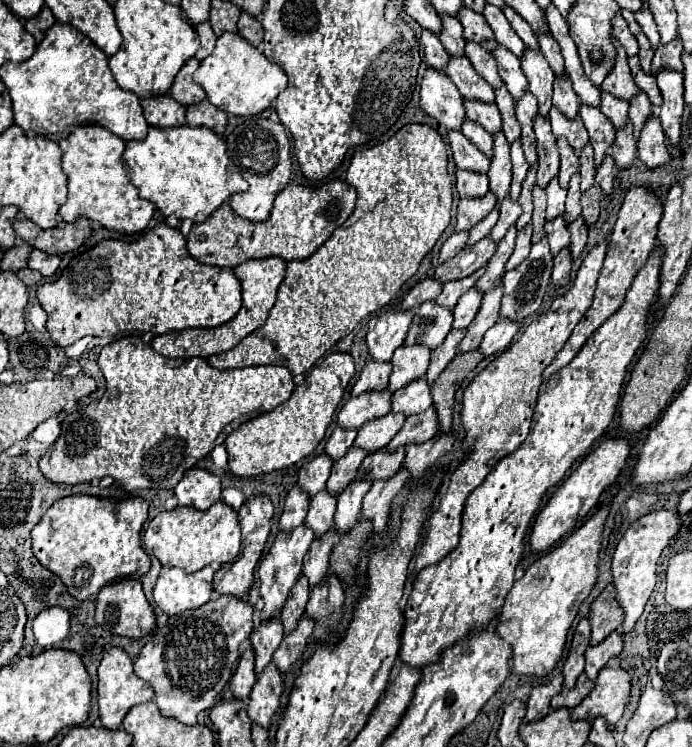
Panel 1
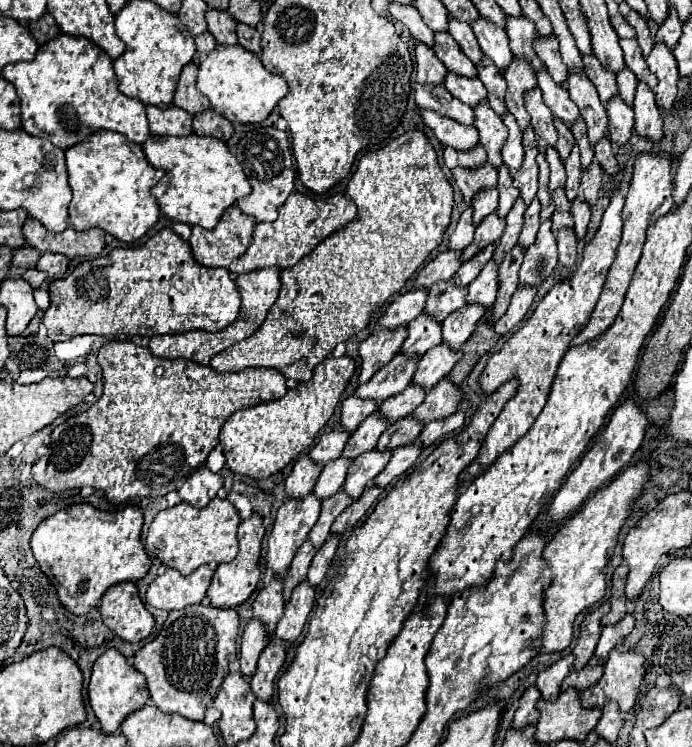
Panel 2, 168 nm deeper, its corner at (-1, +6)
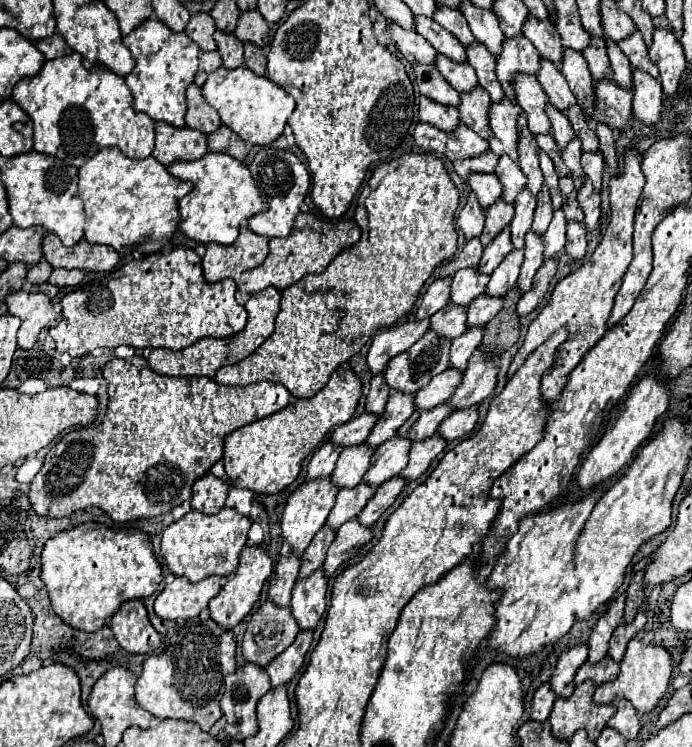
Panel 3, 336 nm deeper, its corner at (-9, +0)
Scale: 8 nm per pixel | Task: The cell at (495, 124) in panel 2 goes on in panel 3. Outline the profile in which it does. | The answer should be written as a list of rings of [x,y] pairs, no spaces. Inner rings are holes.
[[[475,87],[475,91],[469,93],[461,93],[459,95],[459,119],[471,127],[477,135],[481,135],[483,139],[487,139],[491,135],[489,129],[489,121],[487,121],[487,113],[491,107],[491,99],[487,95],[487,91],[483,91],[481,87]]]

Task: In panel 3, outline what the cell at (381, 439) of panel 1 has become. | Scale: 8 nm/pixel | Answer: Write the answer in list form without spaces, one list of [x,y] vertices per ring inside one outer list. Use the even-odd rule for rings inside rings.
[[[453,367],[437,375],[427,387],[415,393],[417,409],[433,409],[435,405],[445,403],[455,393],[455,387],[459,385],[461,377],[463,377],[463,371],[455,371]]]

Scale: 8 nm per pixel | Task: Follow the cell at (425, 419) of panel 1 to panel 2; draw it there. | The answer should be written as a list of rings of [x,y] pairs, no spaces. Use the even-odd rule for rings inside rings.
[[[443,377],[431,391],[427,391],[425,401],[413,411],[413,419],[421,423],[445,419],[455,413],[459,401],[461,401],[461,389]]]

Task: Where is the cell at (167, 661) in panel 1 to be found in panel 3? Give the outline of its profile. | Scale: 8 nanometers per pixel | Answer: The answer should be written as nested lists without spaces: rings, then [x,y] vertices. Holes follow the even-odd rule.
[[[189,619],[171,637],[169,647],[143,661],[143,673],[137,679],[137,703],[157,719],[185,719],[209,731],[221,719],[219,701],[223,697],[223,679],[235,673],[235,639],[231,631],[221,631],[215,621]]]

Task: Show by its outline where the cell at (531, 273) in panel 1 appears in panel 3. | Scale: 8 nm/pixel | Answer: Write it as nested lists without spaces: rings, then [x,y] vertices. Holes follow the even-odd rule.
[[[555,211],[553,213],[553,221],[549,225],[549,229],[543,233],[543,243],[545,243],[545,259],[549,257],[557,257],[559,251],[565,247],[565,215],[563,211]]]

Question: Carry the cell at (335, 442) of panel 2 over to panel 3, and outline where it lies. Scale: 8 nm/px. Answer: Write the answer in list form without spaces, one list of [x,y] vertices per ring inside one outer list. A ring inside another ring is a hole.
[[[363,413],[355,419],[351,419],[349,423],[343,423],[339,427],[333,429],[331,433],[331,441],[339,443],[341,447],[349,447],[349,445],[361,445],[363,439],[367,439],[367,435],[371,433],[371,429],[375,427],[379,415],[373,413]]]

